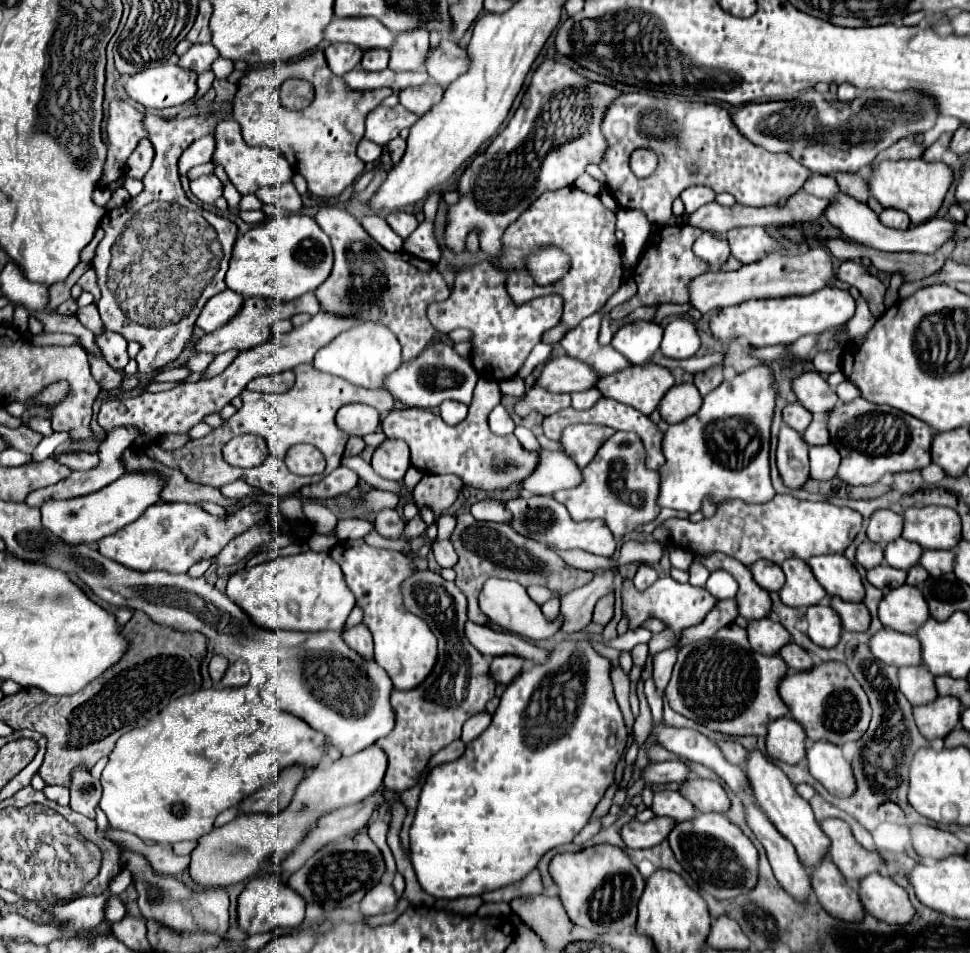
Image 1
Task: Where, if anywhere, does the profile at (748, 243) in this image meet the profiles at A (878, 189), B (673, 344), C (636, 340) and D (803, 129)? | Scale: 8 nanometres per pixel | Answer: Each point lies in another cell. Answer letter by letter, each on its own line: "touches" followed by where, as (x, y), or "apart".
A: apart
B: apart
C: apart
D: apart

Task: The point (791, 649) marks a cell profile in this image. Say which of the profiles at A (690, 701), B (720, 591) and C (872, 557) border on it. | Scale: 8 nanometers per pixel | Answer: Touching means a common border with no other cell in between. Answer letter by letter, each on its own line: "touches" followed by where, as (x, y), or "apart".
A: touches (784, 661)
B: apart
C: apart

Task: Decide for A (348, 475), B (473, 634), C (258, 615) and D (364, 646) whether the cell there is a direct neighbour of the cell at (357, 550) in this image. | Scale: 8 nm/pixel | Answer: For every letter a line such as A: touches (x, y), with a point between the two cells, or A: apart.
A: apart
B: apart
C: touches (343, 576)
D: touches (372, 637)

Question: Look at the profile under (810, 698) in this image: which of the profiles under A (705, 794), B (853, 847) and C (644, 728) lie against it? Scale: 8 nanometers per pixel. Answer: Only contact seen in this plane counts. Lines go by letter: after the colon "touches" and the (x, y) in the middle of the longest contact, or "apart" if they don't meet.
A: apart
B: apart
C: apart

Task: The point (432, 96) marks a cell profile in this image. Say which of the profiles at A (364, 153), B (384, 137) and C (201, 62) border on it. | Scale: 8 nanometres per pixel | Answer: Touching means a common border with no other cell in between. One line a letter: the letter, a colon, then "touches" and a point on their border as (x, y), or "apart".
A: apart
B: touches (409, 110)
C: apart

